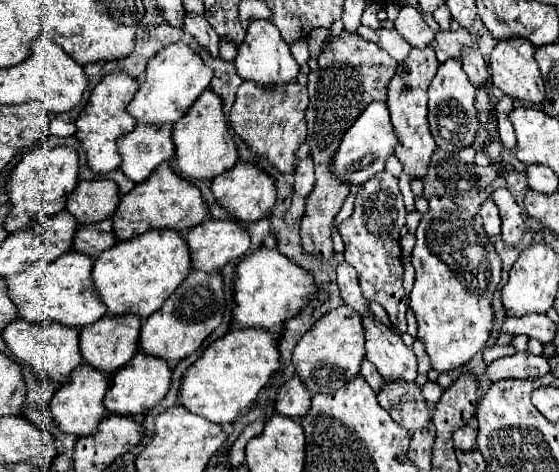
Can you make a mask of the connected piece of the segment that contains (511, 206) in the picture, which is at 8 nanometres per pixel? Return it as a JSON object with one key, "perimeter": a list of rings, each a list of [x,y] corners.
{"perimeter":[[[494,189],[492,201],[500,209],[500,217],[502,217],[502,235],[500,237],[502,237],[502,241],[506,245],[518,245],[518,241],[522,239],[522,231],[524,231],[522,209],[518,207],[518,203],[514,201],[514,197],[508,189]]]}

